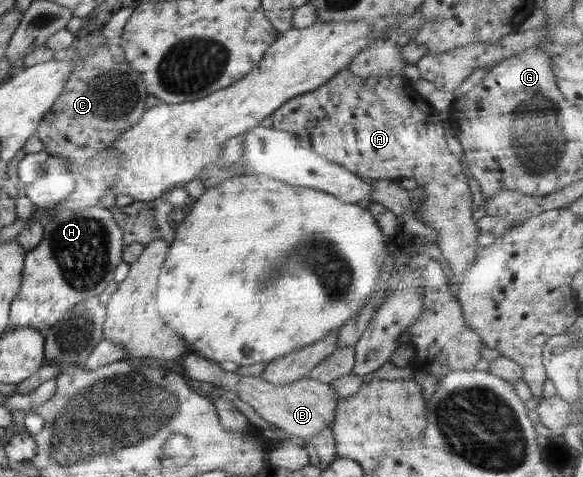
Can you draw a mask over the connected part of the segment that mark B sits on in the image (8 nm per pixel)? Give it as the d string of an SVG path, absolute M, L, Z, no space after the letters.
M196 352L183 356L183 367L192 381L207 381L225 392L233 391L237 397L251 405L259 417L297 440L311 439L335 423L335 408L341 397L329 384L316 379L307 377L290 384L277 385L265 381L261 376L240 376L237 372L225 371L216 362L207 360Z

